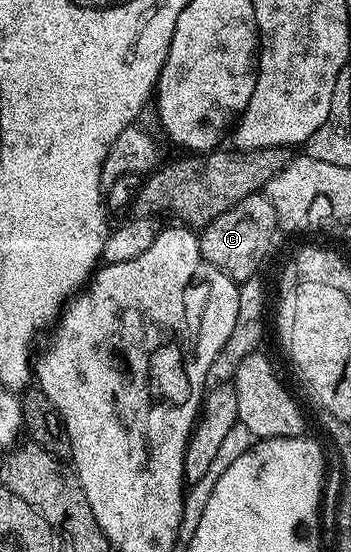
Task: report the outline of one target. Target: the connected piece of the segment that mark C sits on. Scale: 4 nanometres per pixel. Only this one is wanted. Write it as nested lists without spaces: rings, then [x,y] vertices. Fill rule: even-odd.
[[[250,199],[240,204],[237,211],[228,212],[226,216],[218,214],[214,222],[210,222],[199,233],[200,253],[218,270],[222,270],[232,280],[243,282],[251,280],[257,275],[256,271],[261,270],[264,264],[261,259],[261,252],[264,252],[265,244],[268,244],[268,235],[272,231],[273,209],[268,207],[264,200]]]

